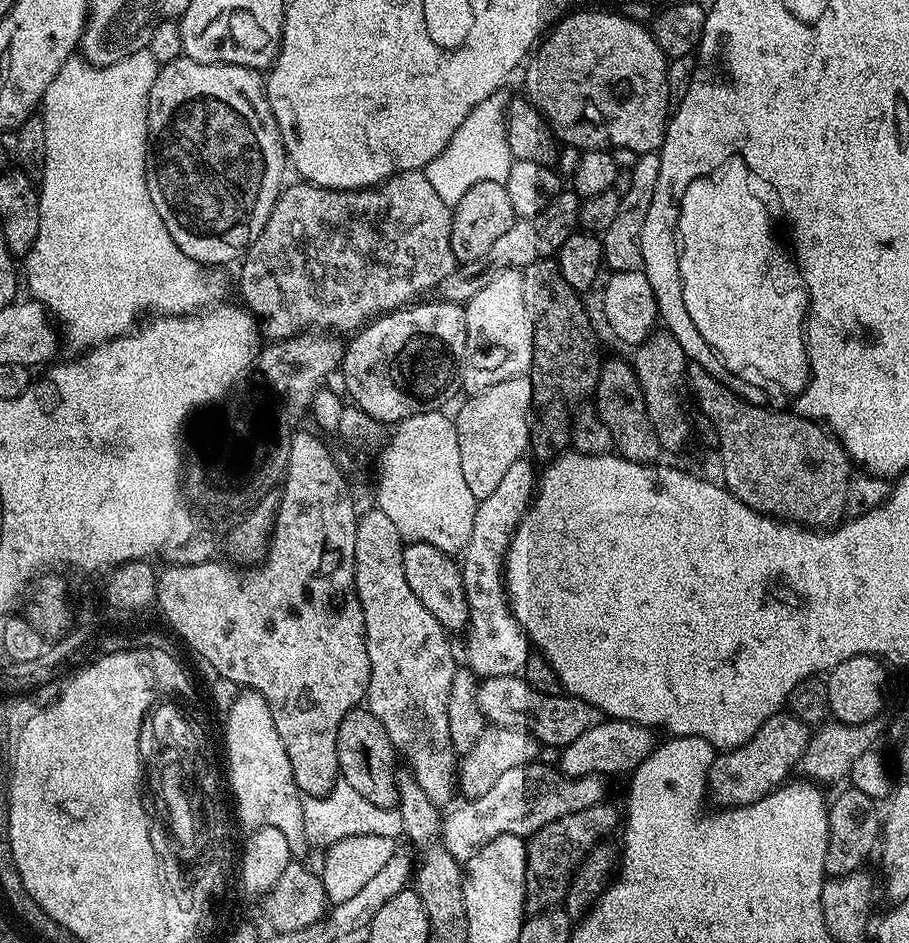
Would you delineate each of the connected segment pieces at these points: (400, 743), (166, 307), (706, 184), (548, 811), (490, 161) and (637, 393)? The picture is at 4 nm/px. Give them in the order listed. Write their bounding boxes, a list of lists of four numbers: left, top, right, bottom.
[[354,507,458,806],[22,50,224,354],[676,158,810,398],[440,763,605,864],[422,90,514,206],[594,359,662,464]]

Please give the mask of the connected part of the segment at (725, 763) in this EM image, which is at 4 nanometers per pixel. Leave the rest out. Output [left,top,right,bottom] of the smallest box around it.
[708,710,809,808]

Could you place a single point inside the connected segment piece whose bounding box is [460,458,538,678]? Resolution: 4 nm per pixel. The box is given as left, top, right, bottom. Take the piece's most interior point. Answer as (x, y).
(496, 645)

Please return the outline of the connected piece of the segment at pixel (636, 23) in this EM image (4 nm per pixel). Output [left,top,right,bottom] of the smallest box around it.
[523,11,670,154]

